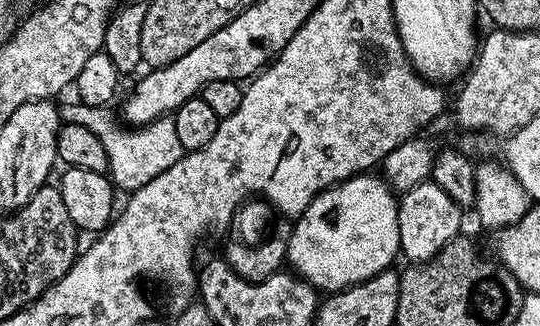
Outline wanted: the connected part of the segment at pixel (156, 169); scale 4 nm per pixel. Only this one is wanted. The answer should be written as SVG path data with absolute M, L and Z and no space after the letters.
M72 101L67 107L68 113L71 114L68 116L81 125L85 125L85 129L89 129L89 133L93 133L101 141L107 154L109 178L120 192L130 193L141 189L141 185L149 185L149 181L153 181L157 173L165 173L169 165L177 165L177 161L185 152L177 137L177 125L174 118L154 119L153 122L146 123L144 127L132 127L120 122L117 115L117 120L115 120L115 115L111 110L110 106L86 107L78 101Z

